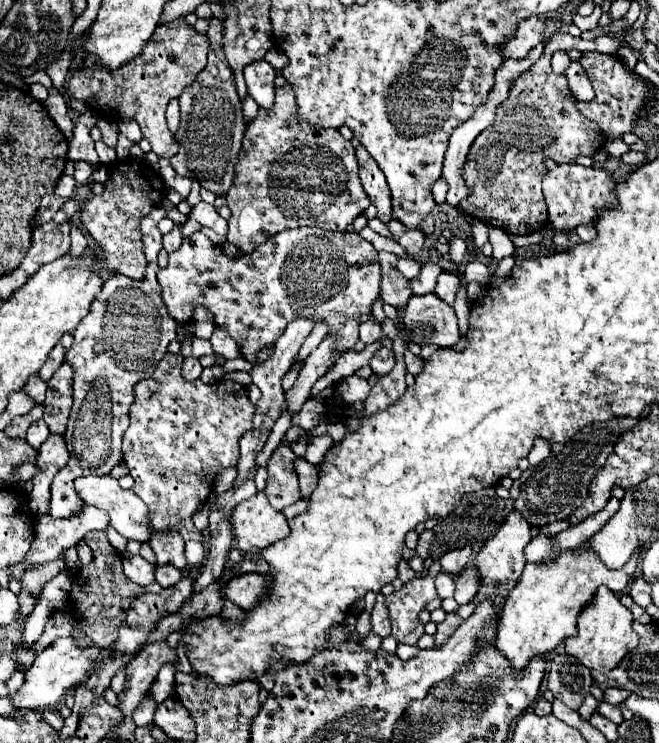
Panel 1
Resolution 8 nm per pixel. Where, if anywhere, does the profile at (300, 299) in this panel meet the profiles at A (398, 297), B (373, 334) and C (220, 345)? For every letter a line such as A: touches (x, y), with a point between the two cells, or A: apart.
A: touches (381, 273)
B: touches (359, 326)
C: touches (231, 337)

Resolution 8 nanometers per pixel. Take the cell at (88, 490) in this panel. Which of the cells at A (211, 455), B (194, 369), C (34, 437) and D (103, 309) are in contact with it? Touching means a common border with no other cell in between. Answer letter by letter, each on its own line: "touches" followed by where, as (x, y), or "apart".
A: touches (147, 508)
B: apart
C: apart
D: touches (83, 476)

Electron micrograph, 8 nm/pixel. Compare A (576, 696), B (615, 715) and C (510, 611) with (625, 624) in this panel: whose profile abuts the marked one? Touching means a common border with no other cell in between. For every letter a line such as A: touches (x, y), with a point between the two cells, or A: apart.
A: touches (578, 660)
B: apart
C: touches (587, 606)

